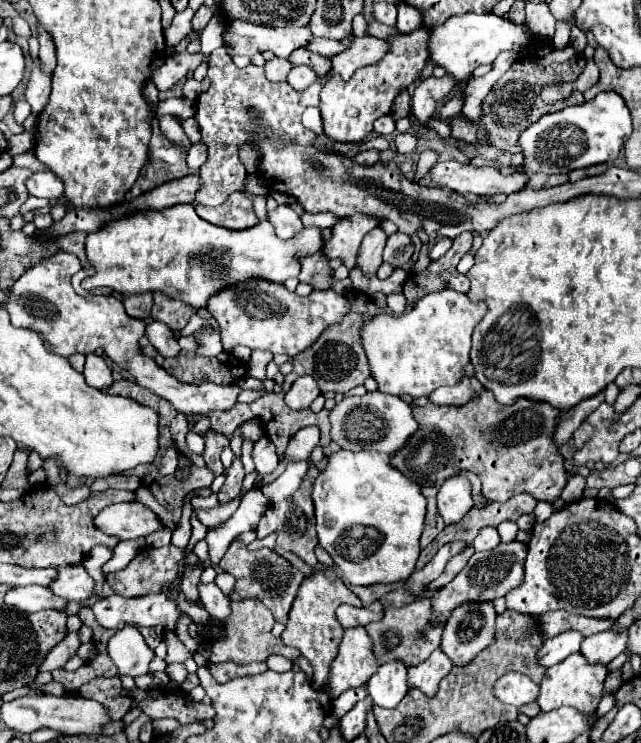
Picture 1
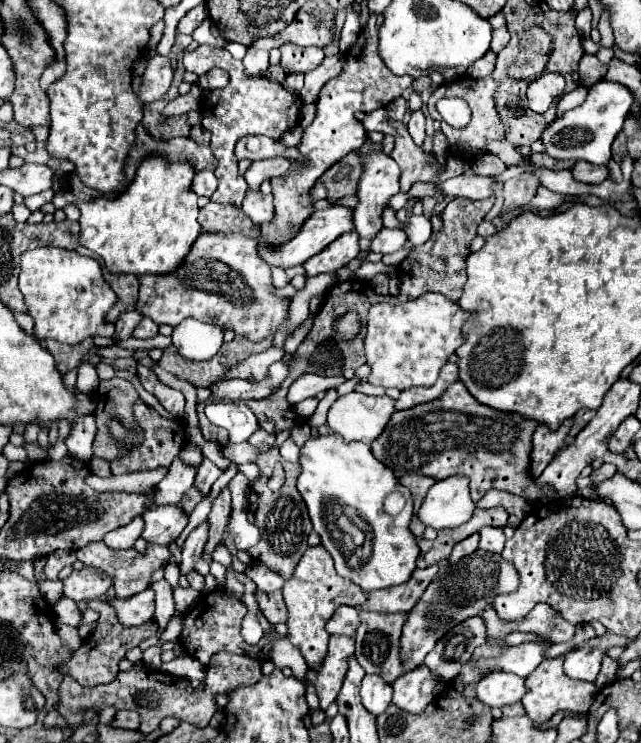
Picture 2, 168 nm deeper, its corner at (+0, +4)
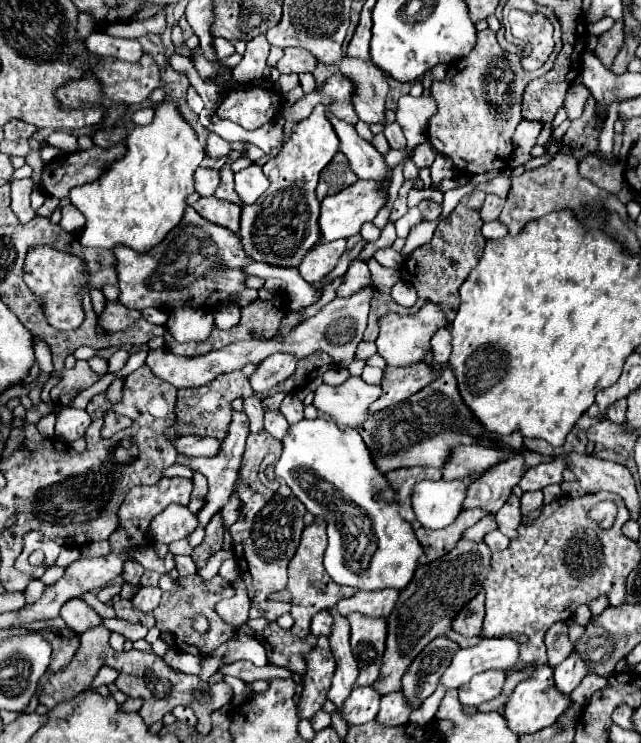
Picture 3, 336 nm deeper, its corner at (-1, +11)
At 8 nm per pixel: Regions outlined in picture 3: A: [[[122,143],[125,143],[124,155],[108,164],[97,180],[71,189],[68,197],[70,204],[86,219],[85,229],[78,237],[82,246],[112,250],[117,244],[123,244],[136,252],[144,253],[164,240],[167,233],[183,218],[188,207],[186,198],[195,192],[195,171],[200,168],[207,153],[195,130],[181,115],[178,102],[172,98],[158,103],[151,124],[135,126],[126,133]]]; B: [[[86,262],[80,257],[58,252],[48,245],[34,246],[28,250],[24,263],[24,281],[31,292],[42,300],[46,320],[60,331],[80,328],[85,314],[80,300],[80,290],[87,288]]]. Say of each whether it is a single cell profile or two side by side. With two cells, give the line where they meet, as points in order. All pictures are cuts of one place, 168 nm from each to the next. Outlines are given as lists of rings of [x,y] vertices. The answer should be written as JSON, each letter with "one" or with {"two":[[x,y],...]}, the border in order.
{"A":"one","B":"one"}

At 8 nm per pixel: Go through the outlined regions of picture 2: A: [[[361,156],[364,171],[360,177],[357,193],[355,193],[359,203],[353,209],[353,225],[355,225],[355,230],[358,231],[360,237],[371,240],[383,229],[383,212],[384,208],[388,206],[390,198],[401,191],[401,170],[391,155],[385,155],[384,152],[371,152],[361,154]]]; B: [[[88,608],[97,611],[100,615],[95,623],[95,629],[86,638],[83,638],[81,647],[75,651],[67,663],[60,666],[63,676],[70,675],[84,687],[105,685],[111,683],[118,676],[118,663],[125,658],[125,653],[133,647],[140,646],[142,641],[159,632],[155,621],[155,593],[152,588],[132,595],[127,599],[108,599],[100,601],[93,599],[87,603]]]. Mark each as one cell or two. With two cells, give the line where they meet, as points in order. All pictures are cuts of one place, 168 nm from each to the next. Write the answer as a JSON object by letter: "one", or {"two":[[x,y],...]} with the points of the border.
{"A":"one","B":{"two":[[104,602],[113,609],[117,619],[125,626],[139,625],[147,620],[154,620]]}}

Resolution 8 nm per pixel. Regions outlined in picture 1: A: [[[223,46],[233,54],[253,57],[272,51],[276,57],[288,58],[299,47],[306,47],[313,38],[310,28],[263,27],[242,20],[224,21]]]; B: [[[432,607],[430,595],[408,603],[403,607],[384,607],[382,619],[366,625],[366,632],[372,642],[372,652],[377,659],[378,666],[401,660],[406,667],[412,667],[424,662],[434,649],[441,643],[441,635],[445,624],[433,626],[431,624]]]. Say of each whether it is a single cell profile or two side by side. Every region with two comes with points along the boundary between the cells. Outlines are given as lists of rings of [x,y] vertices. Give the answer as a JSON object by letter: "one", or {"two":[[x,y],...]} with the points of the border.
{"A":"one","B":"one"}

